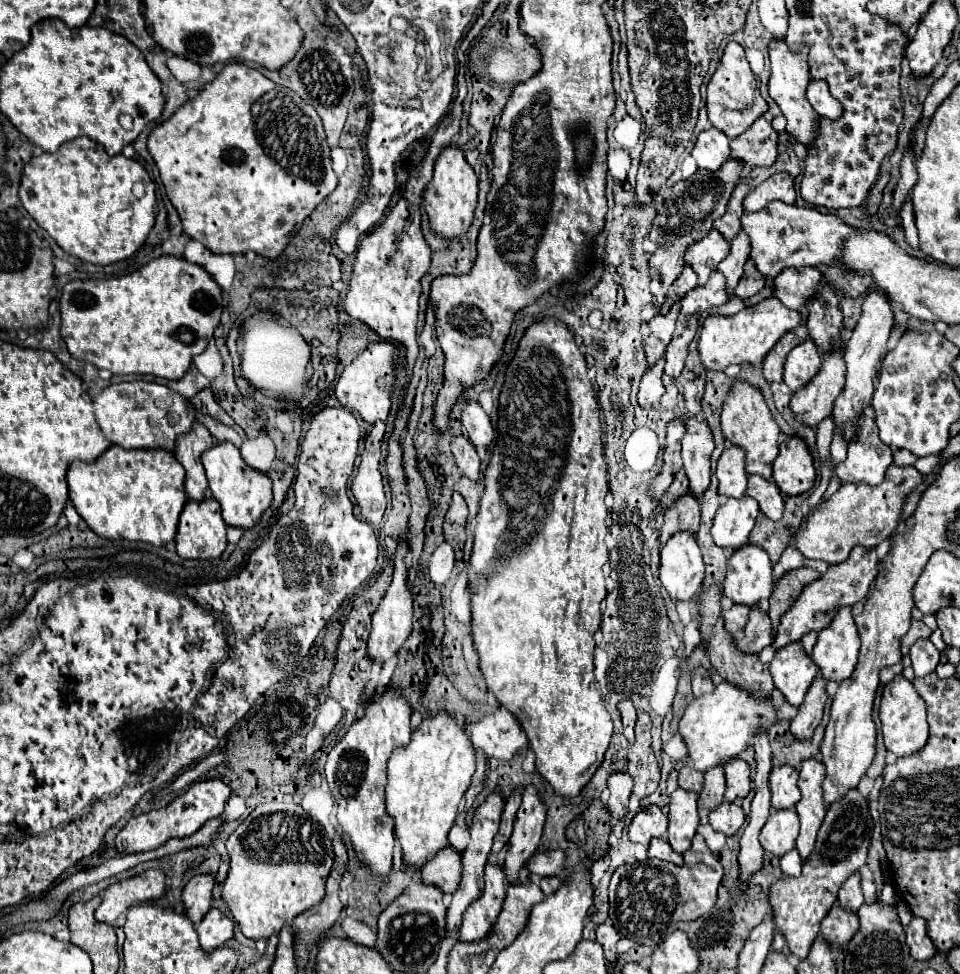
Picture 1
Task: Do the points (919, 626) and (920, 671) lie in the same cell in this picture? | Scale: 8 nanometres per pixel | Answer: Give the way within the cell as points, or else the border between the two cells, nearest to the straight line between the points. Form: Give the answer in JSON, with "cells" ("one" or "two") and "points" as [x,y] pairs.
{"cells":"two","points":[[908,656],[911,645],[913,645],[913,643],[915,643],[917,639],[930,638]]}

